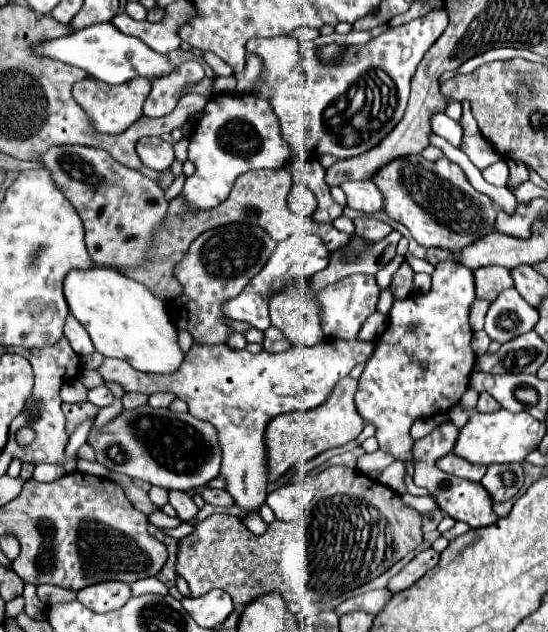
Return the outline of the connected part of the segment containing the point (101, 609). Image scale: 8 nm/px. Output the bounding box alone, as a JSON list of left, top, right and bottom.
[77,581,131,613]

